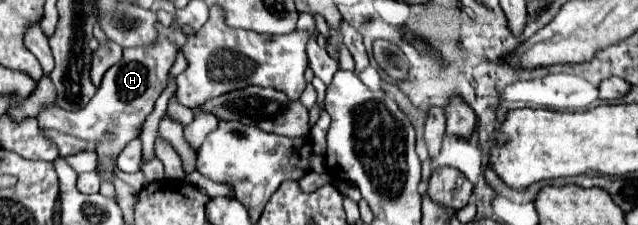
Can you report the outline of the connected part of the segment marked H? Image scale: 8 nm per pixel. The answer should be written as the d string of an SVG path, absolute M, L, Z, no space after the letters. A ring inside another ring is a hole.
M160 40L146 48L126 48L122 60L104 74L104 80L98 92L94 94L94 98L88 102L86 108L82 108L80 112L68 112L56 104L44 106L36 116L38 128L72 134L84 140L94 140L100 161L98 168L101 172L101 179L112 183L116 158L130 140L138 138L142 124L146 122L146 116L154 108L156 98L166 88L168 72L174 64L176 52L178 52L176 46L170 44L168 40ZM108 132L112 135L111 137L106 135Z

